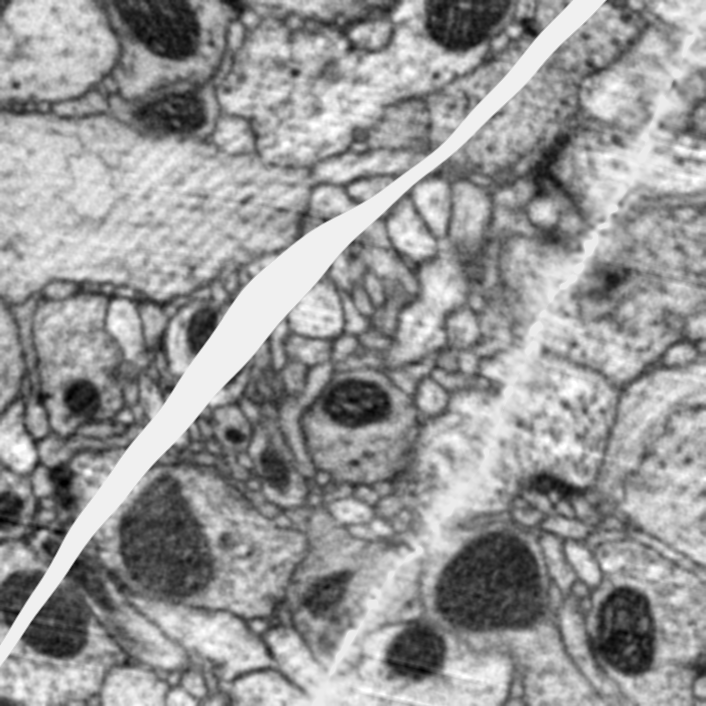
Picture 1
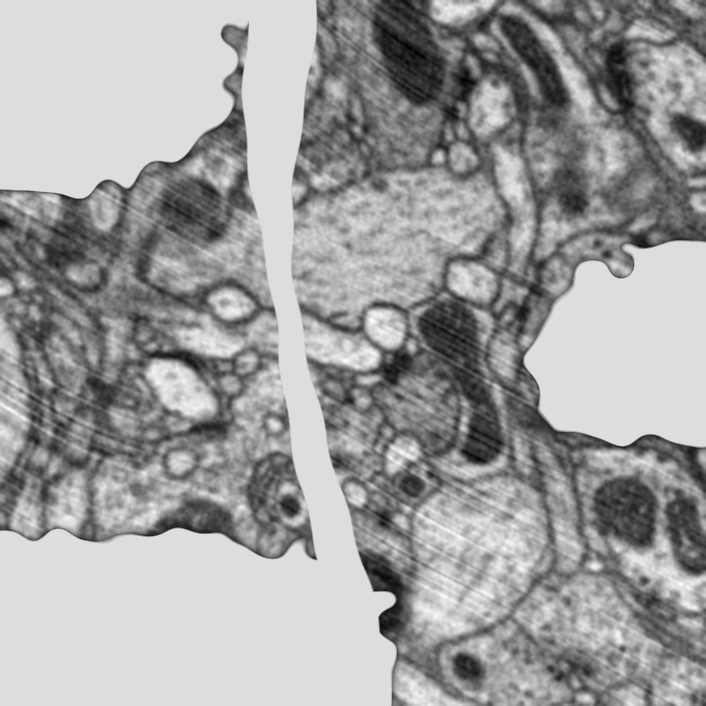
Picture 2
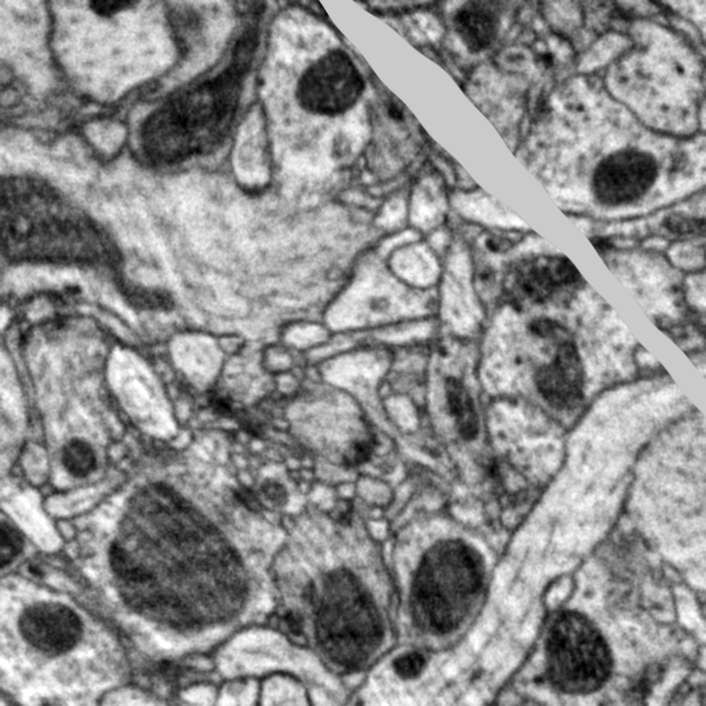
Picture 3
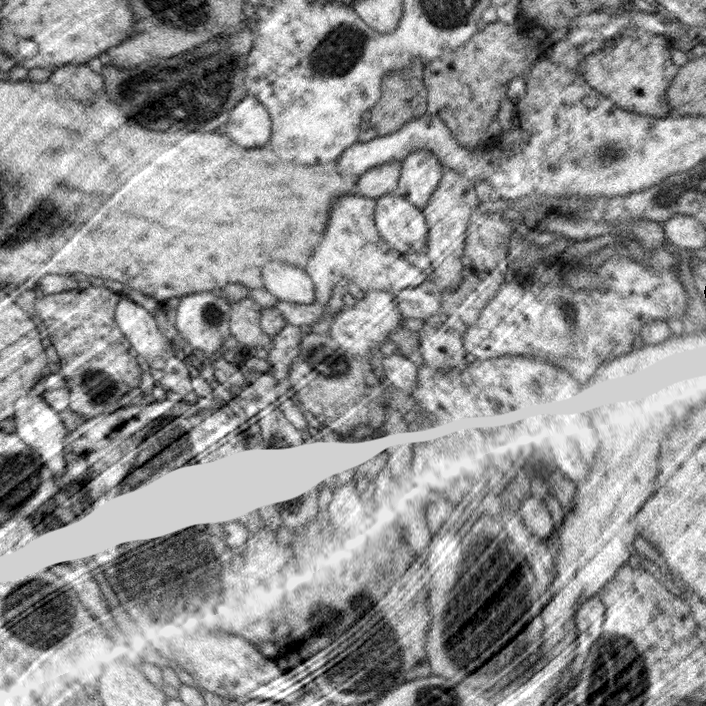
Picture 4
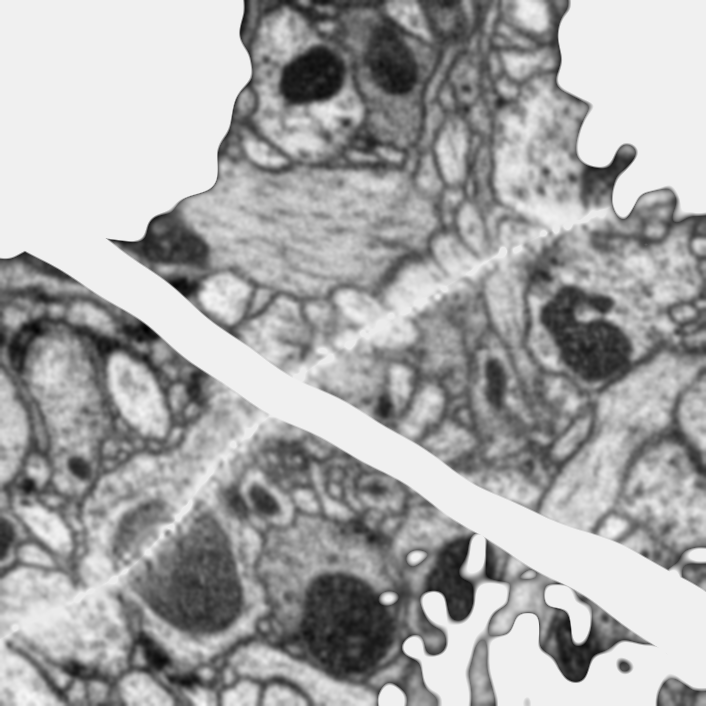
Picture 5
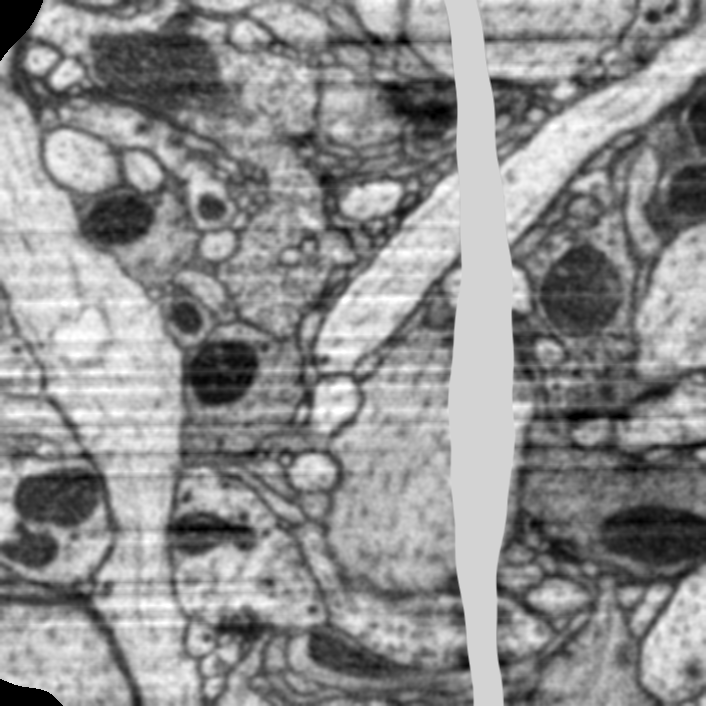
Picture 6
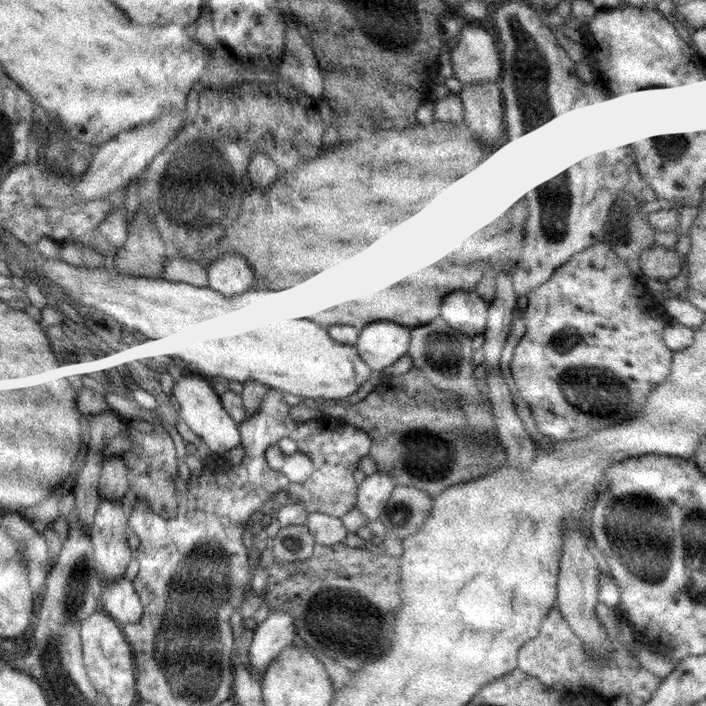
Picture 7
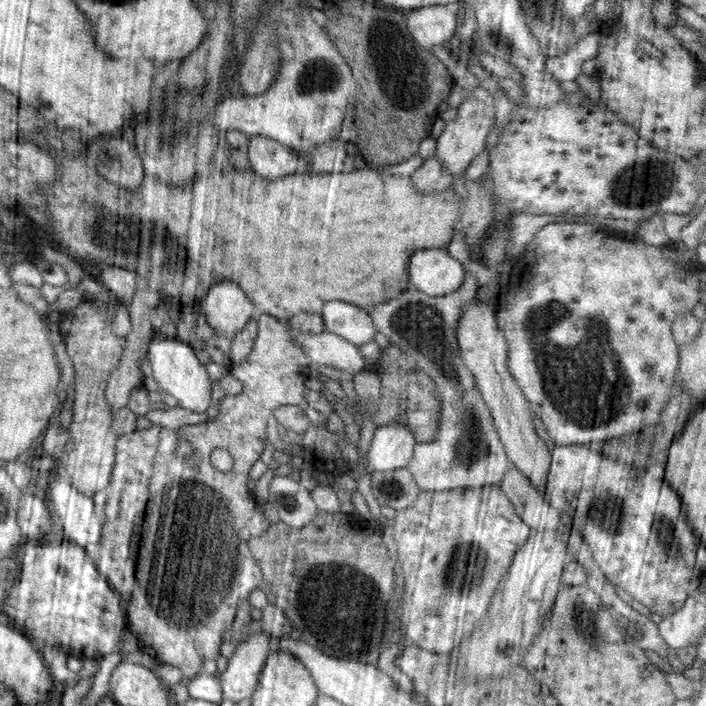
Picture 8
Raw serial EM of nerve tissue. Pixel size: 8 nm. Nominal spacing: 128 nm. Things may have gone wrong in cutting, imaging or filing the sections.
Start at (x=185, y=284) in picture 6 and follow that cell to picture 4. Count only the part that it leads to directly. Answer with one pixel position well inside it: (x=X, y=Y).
(x=400, y=370)

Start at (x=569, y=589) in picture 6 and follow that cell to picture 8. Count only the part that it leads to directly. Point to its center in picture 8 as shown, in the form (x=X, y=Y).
(x=459, y=145)

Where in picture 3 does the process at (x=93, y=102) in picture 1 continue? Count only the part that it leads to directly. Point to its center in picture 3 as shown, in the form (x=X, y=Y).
(x=107, y=136)

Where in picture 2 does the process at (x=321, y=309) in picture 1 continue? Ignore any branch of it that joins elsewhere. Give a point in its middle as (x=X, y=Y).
(x=383, y=325)

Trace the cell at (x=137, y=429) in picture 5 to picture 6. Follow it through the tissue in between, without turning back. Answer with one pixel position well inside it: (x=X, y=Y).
(x=375, y=199)

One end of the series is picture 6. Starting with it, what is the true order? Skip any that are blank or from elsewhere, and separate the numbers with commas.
6, 7, 2, 8, 5, 3, 4, 1

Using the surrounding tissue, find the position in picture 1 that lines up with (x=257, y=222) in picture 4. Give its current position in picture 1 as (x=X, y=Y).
(x=254, y=220)

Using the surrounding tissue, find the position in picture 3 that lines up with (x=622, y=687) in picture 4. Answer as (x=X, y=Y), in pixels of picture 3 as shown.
(x=583, y=656)

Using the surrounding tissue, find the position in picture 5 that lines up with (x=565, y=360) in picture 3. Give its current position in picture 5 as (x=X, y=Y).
(x=599, y=322)

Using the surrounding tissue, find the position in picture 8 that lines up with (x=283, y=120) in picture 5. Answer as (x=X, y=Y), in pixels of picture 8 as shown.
(x=290, y=110)

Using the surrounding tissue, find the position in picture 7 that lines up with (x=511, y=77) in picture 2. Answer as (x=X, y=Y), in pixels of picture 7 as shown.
(x=493, y=39)

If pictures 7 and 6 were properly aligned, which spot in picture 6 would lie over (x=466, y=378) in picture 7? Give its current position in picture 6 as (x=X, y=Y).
(x=264, y=443)

